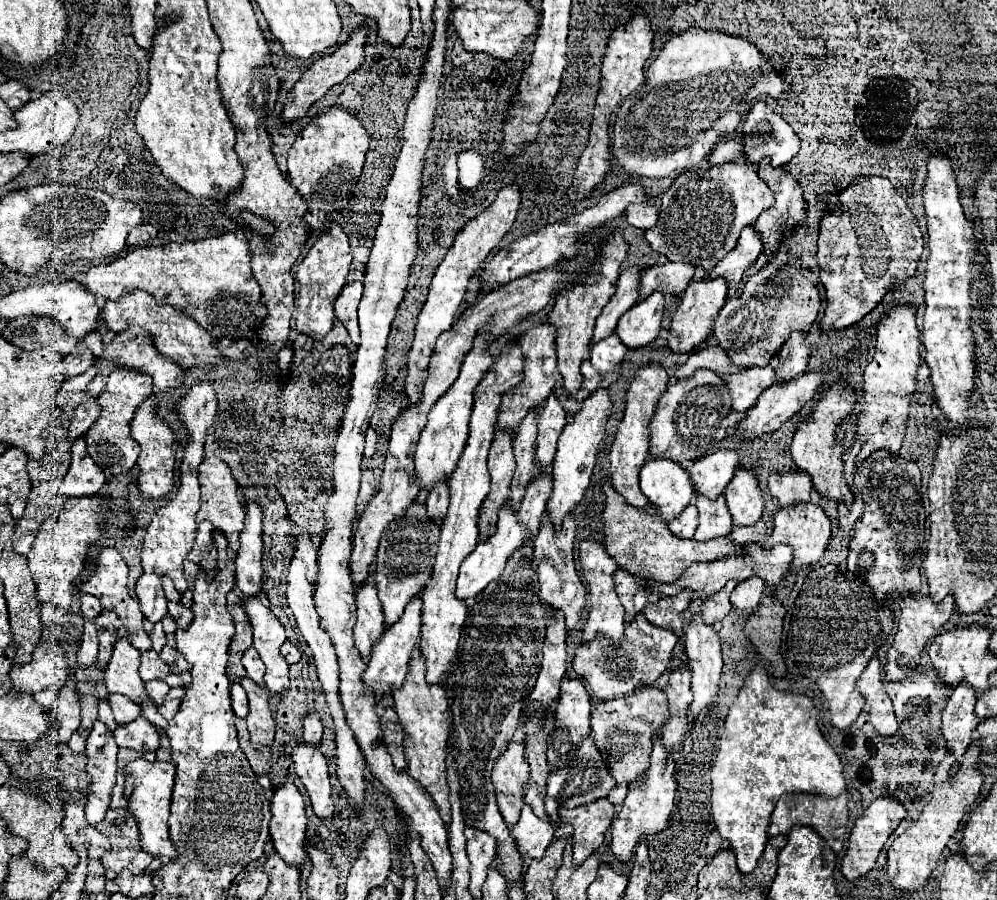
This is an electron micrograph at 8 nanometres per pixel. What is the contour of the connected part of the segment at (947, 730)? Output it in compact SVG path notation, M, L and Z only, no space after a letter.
M960 682L954 688L954 694L948 700L948 706L942 714L942 734L948 742L948 750L960 760L972 742L974 730L980 718L974 712L976 692L968 686L968 682Z

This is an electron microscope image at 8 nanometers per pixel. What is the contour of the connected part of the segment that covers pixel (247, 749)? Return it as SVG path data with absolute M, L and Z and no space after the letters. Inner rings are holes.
M236 720L236 728L238 728L238 742L242 752L246 754L252 770L256 776L268 774L270 772L270 748L266 750L254 750L250 746L250 738L248 738L248 730L246 730L246 720Z

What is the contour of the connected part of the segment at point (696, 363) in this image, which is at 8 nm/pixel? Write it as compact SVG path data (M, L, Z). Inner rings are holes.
M706 346L706 348L698 348L694 354L690 354L688 362L682 364L678 370L676 370L676 380L684 380L684 378L690 378L698 368L704 368L704 370L714 370L718 376L724 376L724 374L734 374L734 372L740 372L742 368L734 366L730 362L730 358L726 358L724 350L716 348L716 346Z

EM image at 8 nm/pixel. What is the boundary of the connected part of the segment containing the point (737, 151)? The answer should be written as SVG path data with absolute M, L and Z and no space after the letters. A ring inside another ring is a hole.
M726 140L714 148L708 162L710 162L710 166L716 166L716 164L724 164L724 162L734 162L738 156L742 156L742 144L738 144L736 140Z

